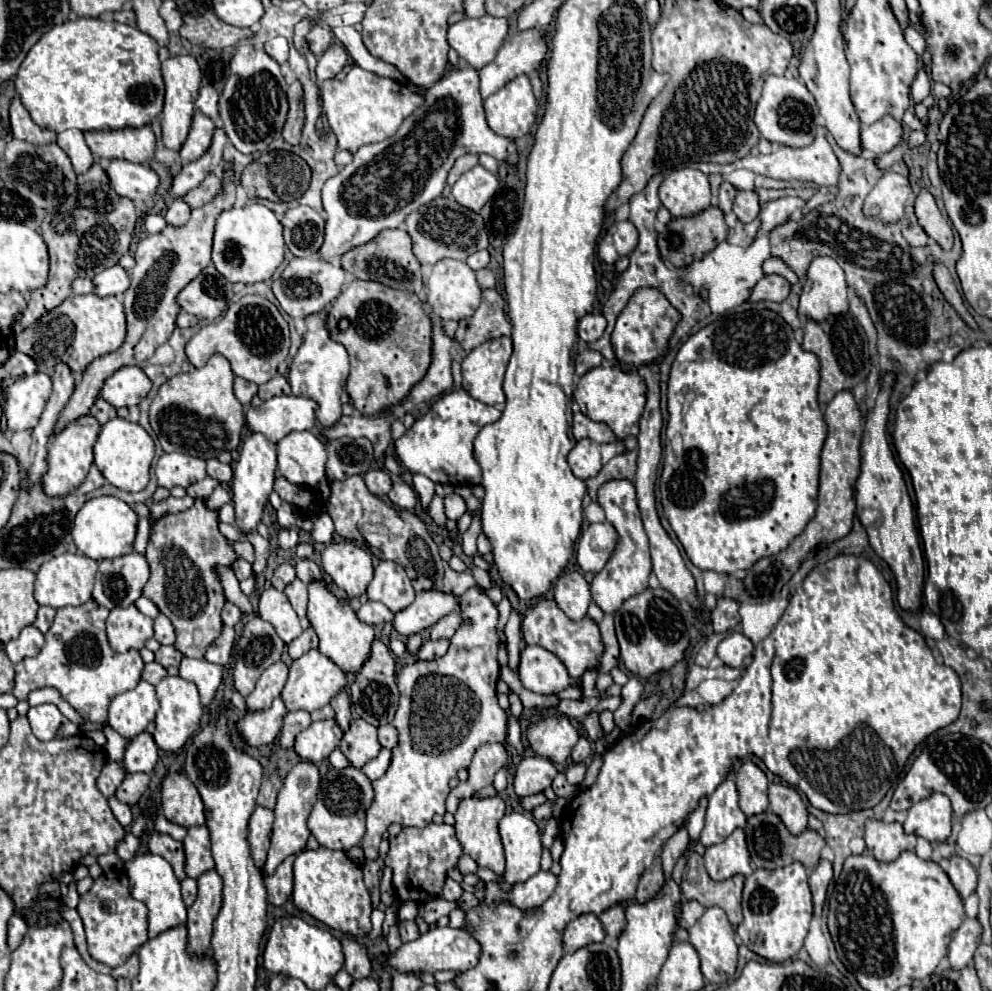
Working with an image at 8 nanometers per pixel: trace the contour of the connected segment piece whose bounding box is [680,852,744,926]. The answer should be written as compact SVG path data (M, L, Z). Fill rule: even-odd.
M696 852L690 856L686 864L680 884L682 896L686 900L698 900L704 908L720 906L728 914L732 926L738 926L742 922L742 908L740 908L742 886L744 886L742 874L736 874L722 882L712 880L704 870L702 856Z

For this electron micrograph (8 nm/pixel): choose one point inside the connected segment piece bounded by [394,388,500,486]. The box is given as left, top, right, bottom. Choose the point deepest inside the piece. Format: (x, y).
(439, 445)

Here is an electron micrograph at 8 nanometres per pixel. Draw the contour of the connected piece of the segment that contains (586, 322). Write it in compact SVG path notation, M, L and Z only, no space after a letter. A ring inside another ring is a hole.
M586 314L580 322L578 322L578 336L584 342L596 342L606 330L606 318L602 314Z

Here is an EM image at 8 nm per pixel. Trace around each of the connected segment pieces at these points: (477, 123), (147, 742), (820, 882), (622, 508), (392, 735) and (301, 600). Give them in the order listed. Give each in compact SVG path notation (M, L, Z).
M472 66L448 70L446 76L424 90L424 104L402 122L394 136L362 146L354 154L354 160L324 184L326 238L320 248L322 258L332 262L372 240L380 230L402 226L410 212L442 194L450 168L464 154L490 154L518 164L514 142L494 134L486 124L480 80Z
M142 732L130 742L124 754L124 768L130 774L134 772L150 774L154 770L156 760L158 760L158 746L154 744L154 738L148 732Z
M820 860L818 866L810 874L810 888L812 888L812 898L814 898L814 914L822 912L824 898L826 898L826 888L832 880L832 864L828 860Z
M612 478L598 488L598 504L606 514L606 522L612 524L618 532L618 544L606 566L590 582L592 598L604 612L616 612L622 602L634 594L640 594L648 588L648 576L652 570L648 554L648 538L640 522L640 510L636 504L634 484L626 478Z
M386 724L386 726L380 726L378 728L378 740L384 748L394 748L396 742L398 742L398 732L392 724Z
M296 578L292 584L286 586L284 592L286 592L286 596L288 596L292 608L296 610L296 614L298 614L300 618L304 618L304 616L306 616L306 602L308 602L308 590L306 590L306 584L304 584L302 580Z

